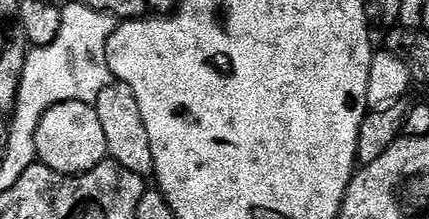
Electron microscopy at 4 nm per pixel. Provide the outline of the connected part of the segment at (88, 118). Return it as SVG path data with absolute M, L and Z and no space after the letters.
M61 102L53 106L45 118L41 118L35 138L38 163L66 176L80 176L108 159L101 118L97 118L97 110L85 102Z

